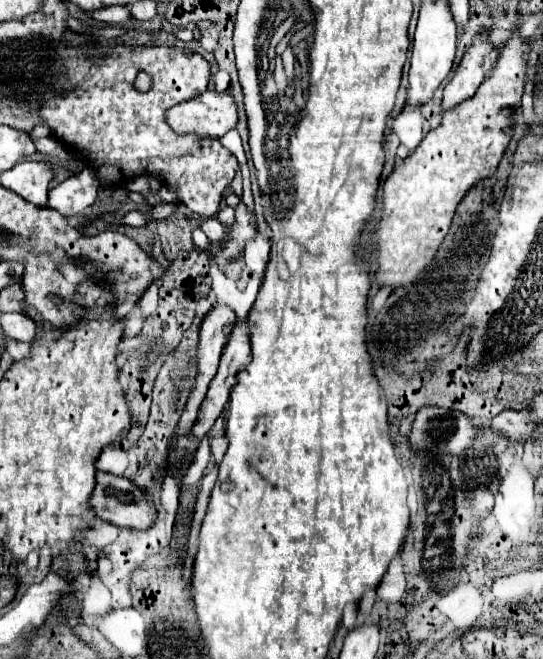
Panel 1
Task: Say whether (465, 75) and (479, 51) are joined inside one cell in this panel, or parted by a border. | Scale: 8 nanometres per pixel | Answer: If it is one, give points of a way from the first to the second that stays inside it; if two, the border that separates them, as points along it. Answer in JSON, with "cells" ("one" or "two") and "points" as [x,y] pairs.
{"cells":"one","points":[[467,75]]}

